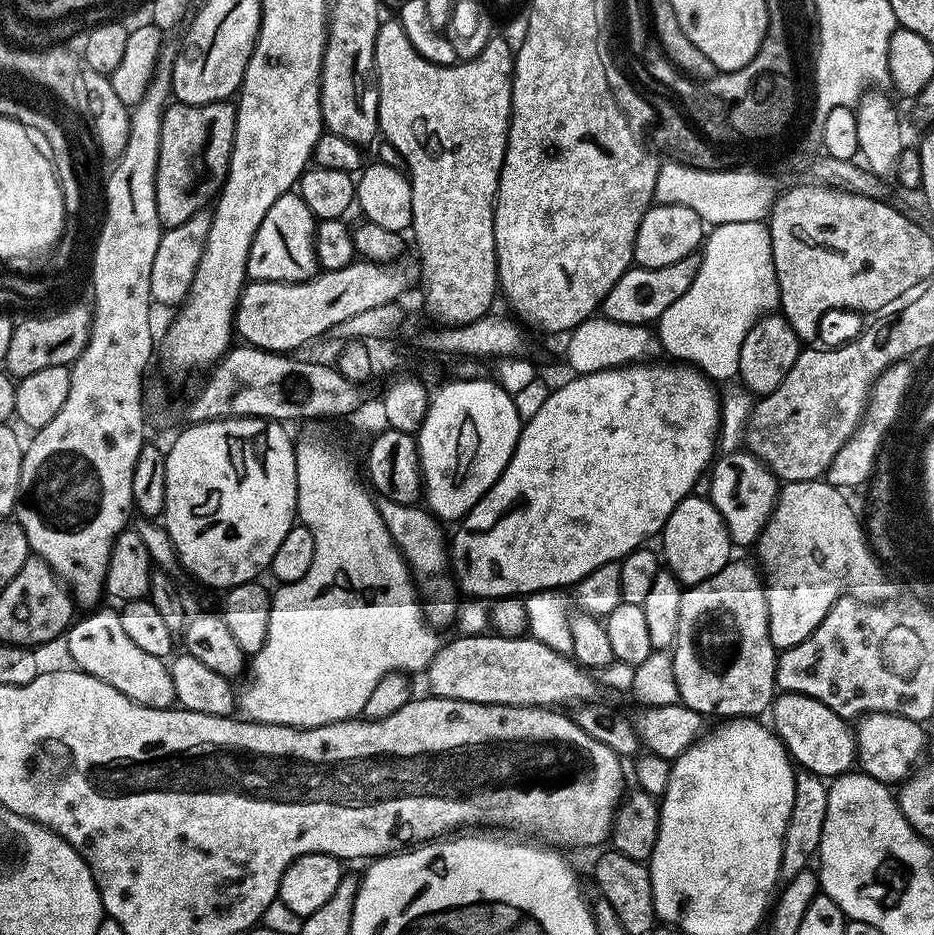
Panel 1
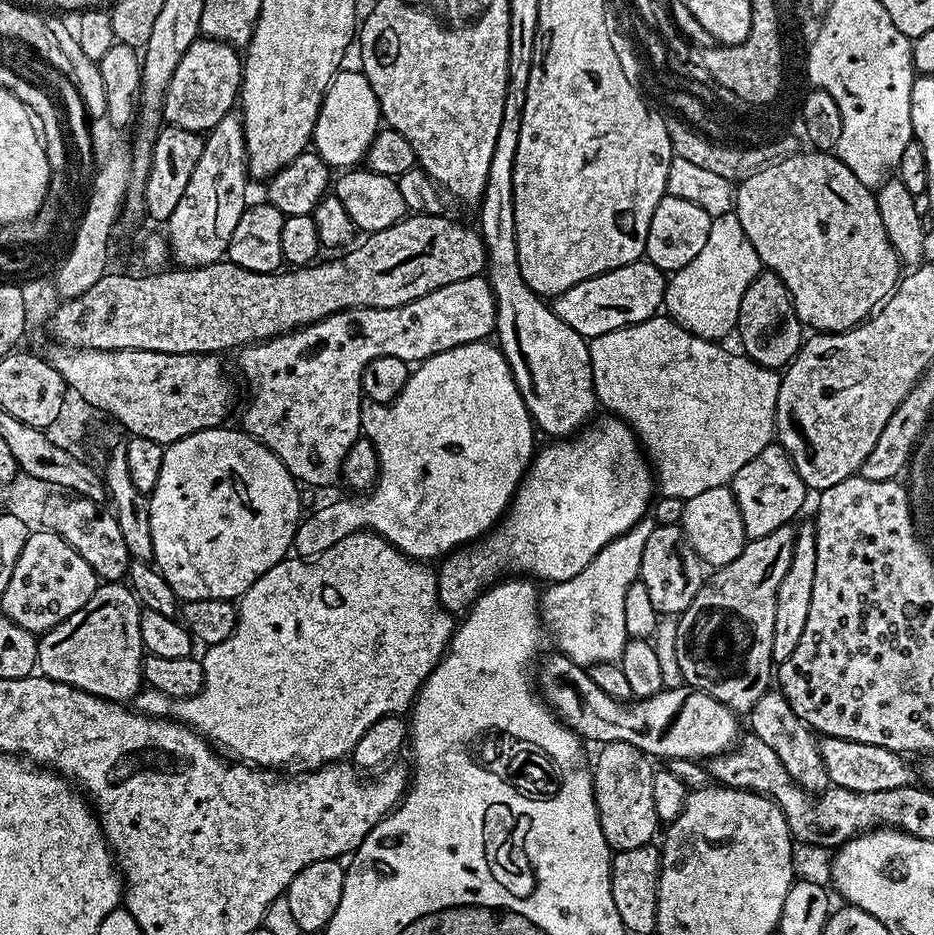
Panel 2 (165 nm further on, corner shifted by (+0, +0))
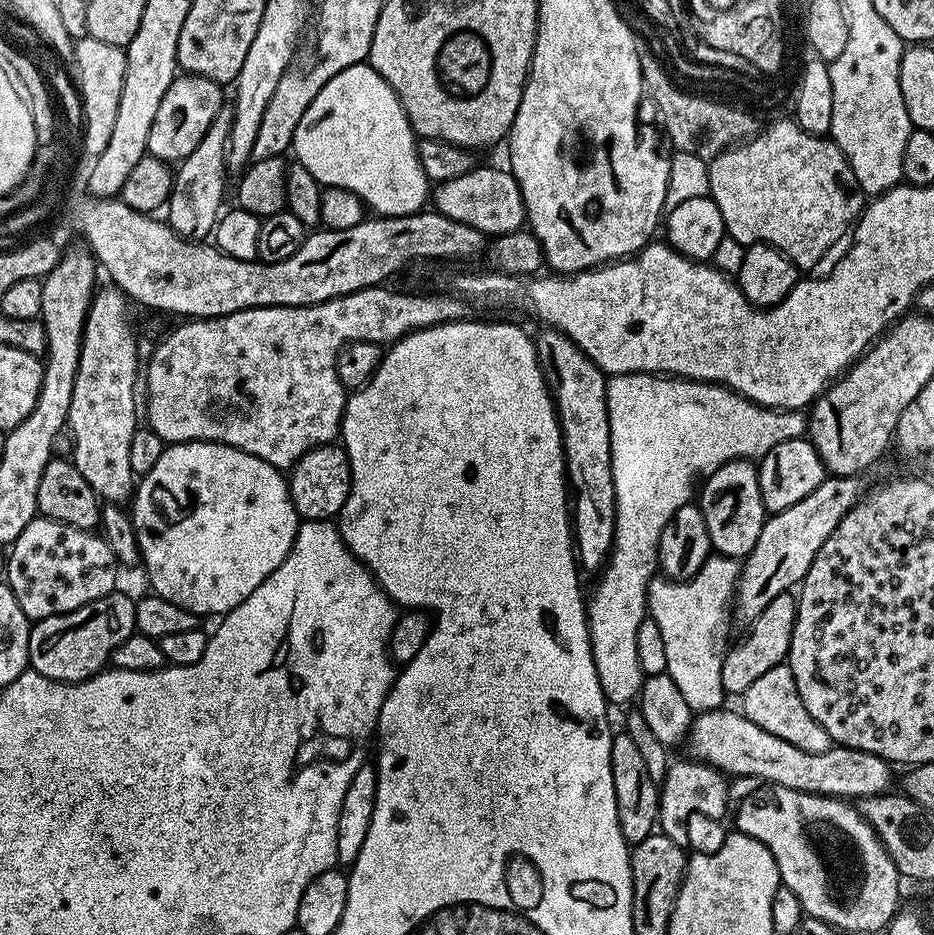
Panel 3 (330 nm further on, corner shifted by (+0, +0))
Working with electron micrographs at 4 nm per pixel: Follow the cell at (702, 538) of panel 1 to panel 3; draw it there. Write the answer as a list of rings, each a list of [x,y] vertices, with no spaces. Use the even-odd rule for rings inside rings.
[[[731,460],[703,481],[704,489],[702,484],[698,503],[702,518],[706,520],[706,530],[710,532],[713,553],[743,558],[750,554],[750,550],[754,550],[754,542],[758,542],[758,534],[762,534],[766,519],[756,470],[757,465],[751,460]]]

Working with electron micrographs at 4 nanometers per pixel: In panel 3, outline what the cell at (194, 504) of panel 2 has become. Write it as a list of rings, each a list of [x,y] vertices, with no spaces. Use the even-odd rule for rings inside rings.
[[[191,440],[185,444],[167,445],[162,458],[158,458],[154,465],[154,470],[139,477],[130,501],[130,515],[138,538],[142,568],[148,571],[148,580],[152,583],[151,591],[166,598],[166,602],[174,602],[174,606],[182,606],[182,610],[190,610],[201,618],[223,617],[242,602],[246,602],[246,598],[250,598],[250,594],[254,594],[254,590],[258,590],[258,586],[262,586],[262,582],[266,582],[266,578],[270,578],[270,574],[274,574],[274,570],[278,570],[278,566],[282,566],[282,562],[292,554],[292,546],[296,543],[296,531],[302,523],[288,493],[285,473],[281,469],[254,454],[232,448],[229,444],[211,444],[209,440]]]

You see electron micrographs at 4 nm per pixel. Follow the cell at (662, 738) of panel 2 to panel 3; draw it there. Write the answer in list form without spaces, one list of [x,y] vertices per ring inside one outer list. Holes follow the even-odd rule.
[[[721,706],[701,712],[692,721],[686,737],[687,755],[691,759],[719,768],[729,777],[753,776],[765,784],[790,786],[790,790],[813,792],[815,796],[833,798],[863,798],[883,796],[892,784],[893,765],[869,752],[833,746],[822,754],[806,754],[774,734],[766,734],[762,726],[754,726],[744,717],[743,711],[727,712]]]

